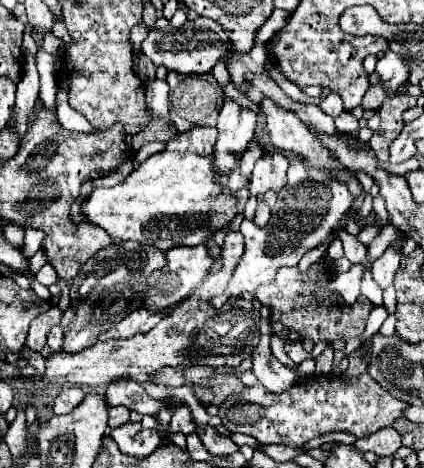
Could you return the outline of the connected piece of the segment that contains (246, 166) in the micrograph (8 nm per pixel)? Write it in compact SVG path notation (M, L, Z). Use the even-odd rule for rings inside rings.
M252 141L252 143L250 143L250 147L248 147L248 151L242 155L242 161L240 161L240 171L242 171L242 175L250 177L254 163L256 163L262 155L264 155L264 153L262 153L262 149L260 149L260 147L256 147L256 143Z

